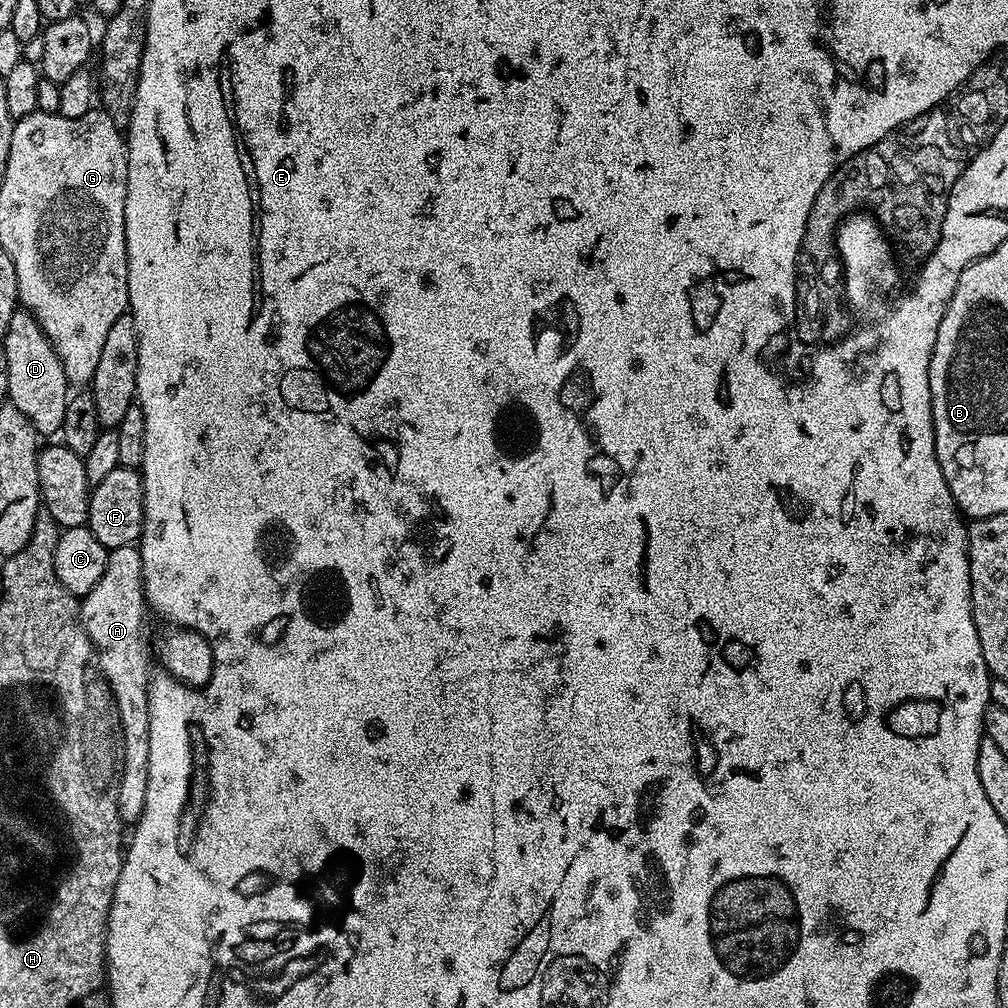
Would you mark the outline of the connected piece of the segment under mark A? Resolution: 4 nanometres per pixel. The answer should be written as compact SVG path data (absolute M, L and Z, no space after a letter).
M136 544L130 546L118 546L111 549L106 562L106 571L102 574L102 578L98 582L98 586L94 586L94 590L90 590L90 594L86 594L79 601L80 605L80 625L86 630L86 634L90 638L93 649L98 653L98 667L108 682L108 689L111 690L112 696L116 700L118 706L118 714L120 715L120 725L122 726L122 734L124 735L124 769L120 772L120 785L118 786L118 814L121 821L125 825L135 825L140 819L140 815L144 813L146 806L146 782L148 781L148 767L150 766L150 722L148 721L148 685L150 683L150 675L148 676L148 652L144 649L144 608L146 612L146 597L144 595L144 575L142 574L142 558L140 550Z

